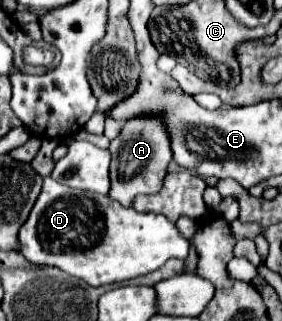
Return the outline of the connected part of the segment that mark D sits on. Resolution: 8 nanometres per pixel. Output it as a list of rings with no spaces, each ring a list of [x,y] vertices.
[[[51,177],[43,179],[41,195],[21,225],[17,243],[17,251],[29,263],[57,267],[93,287],[147,275],[169,257],[187,259],[191,247],[167,217],[137,213],[105,195],[65,187]]]

